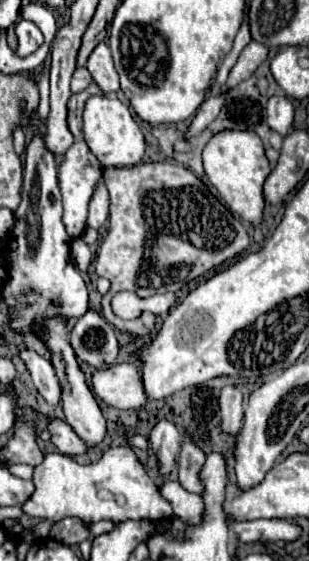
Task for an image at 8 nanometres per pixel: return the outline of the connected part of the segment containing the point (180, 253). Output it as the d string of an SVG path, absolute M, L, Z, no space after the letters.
M171 162L157 164L137 164L131 168L107 168L105 184L111 200L111 218L109 218L109 234L103 238L97 252L97 274L111 280L111 290L103 296L103 316L107 322L117 326L123 332L137 336L151 336L155 332L155 316L151 312L143 312L135 320L121 320L111 310L111 298L117 292L129 290L141 298L149 298L161 288L141 286L139 272L145 256L145 242L151 230L151 220L147 224L143 210L149 214L159 214L159 232L153 234L153 244L147 248L155 248L155 266L179 266L183 264L183 274L173 274L173 292L183 288L187 282L197 276L209 272L221 262L241 254L249 244L249 234L245 226L209 192L209 188L185 166L177 166Z

